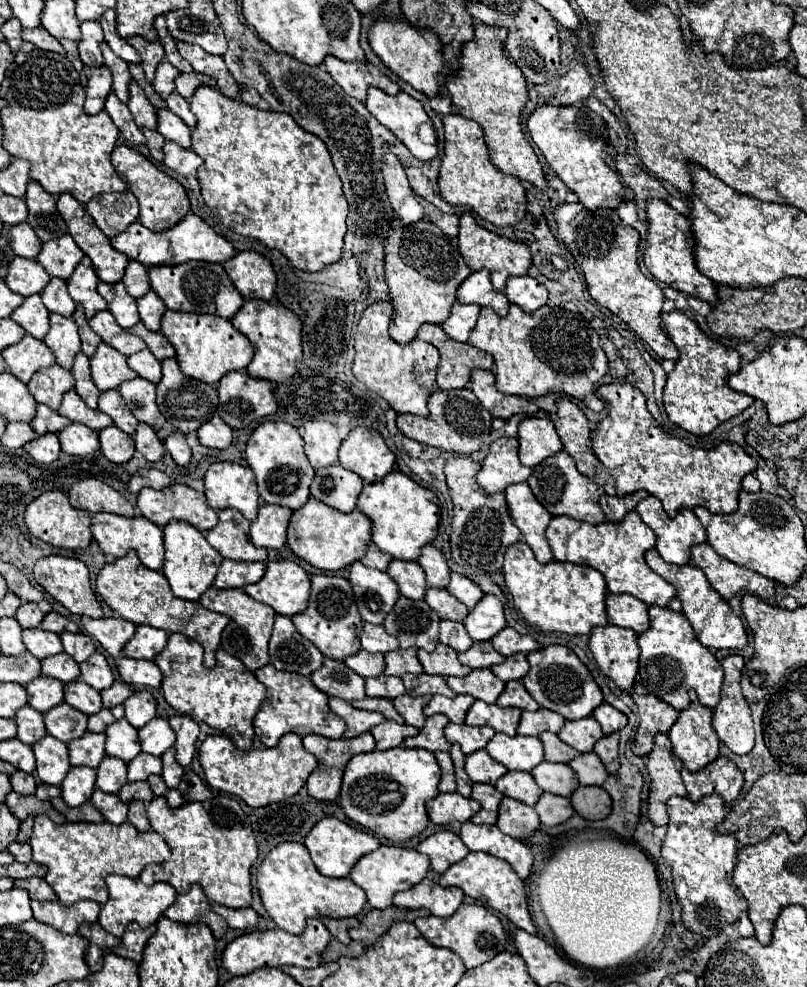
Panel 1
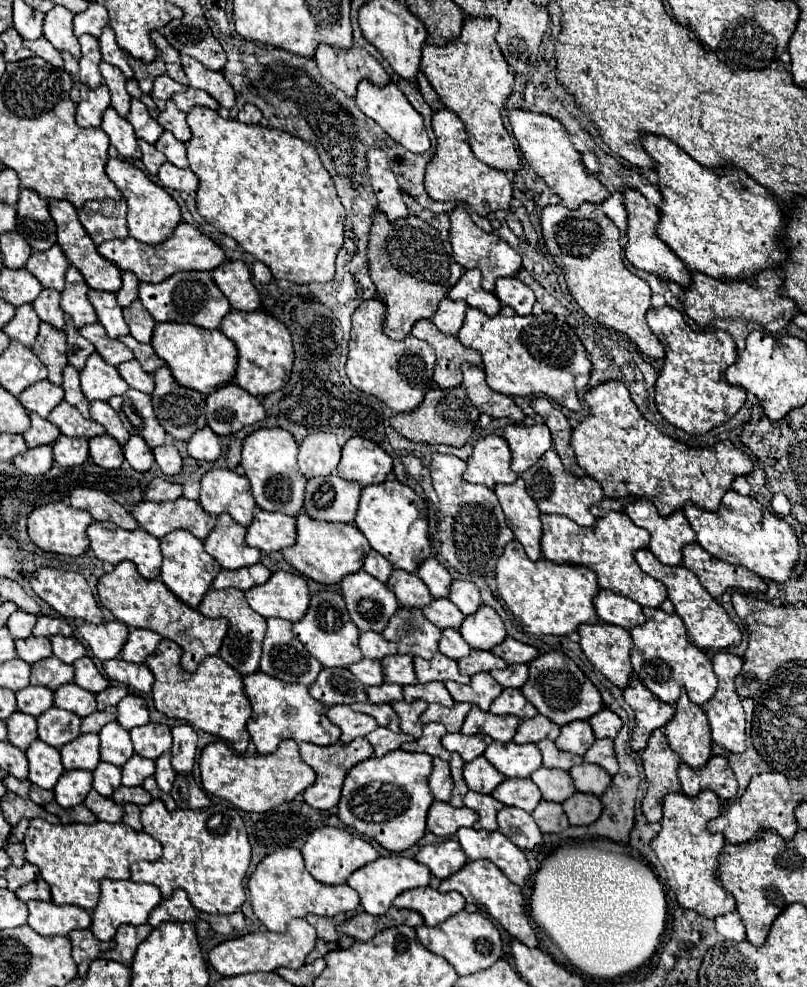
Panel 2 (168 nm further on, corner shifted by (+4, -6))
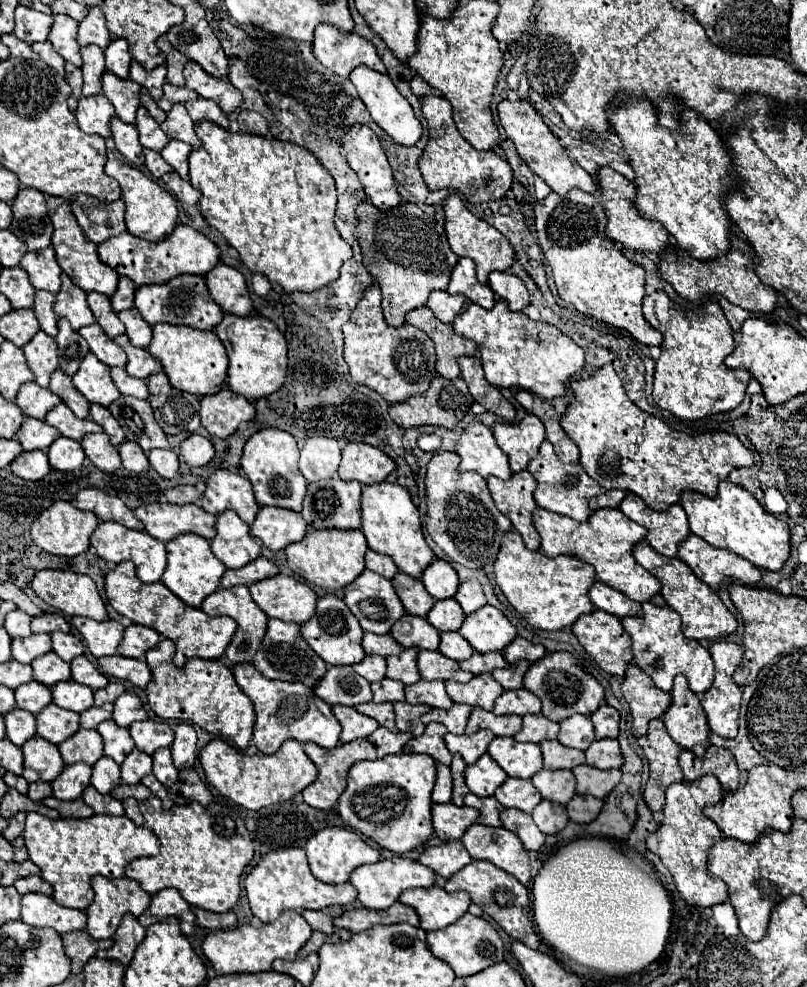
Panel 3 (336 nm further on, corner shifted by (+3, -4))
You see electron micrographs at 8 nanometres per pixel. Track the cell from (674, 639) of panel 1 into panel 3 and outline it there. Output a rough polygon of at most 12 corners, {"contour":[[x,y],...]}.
{"contour":[[643,602],[621,618],[635,664],[661,690],[677,674],[695,694],[715,678],[713,658],[683,636],[669,606]]}

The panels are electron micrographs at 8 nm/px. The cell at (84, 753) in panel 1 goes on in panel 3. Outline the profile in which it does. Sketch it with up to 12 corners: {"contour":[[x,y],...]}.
{"contour":[[81,728],[59,744],[65,764],[93,766],[103,756],[97,730]]}

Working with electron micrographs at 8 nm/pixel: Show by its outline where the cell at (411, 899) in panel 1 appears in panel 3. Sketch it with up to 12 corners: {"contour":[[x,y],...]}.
{"contour":[[413,888],[399,902],[415,908],[423,930],[461,918],[467,892]]}

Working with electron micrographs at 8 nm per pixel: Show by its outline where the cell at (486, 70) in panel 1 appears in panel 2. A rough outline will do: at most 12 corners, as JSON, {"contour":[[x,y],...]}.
{"contour":[[496,18],[426,44],[420,68],[464,122],[474,156],[522,162],[502,122],[514,76]]}

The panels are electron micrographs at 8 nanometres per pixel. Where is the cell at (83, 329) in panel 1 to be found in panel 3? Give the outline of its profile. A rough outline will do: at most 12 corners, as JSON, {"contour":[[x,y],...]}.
{"contour":[[59,318],[59,368],[67,376],[77,372],[89,346]]}

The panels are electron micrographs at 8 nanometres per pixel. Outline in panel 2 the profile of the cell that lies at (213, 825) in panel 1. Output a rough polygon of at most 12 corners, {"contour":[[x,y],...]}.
{"contour":[[232,804],[142,808],[158,862],[134,882],[188,892],[200,912],[246,902],[250,850]]}

